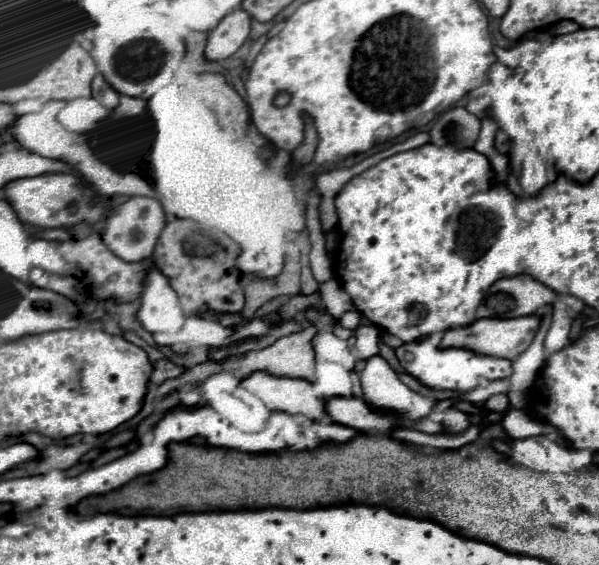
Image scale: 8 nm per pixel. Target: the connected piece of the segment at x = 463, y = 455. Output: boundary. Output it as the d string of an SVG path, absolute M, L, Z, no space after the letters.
M358 433L354 439L350 439L348 443L322 443L320 447L312 449L312 451L278 451L278 453L240 453L234 449L214 449L214 447L192 447L190 443L170 443L168 445L168 465L158 471L158 473L150 473L150 475L140 475L132 481L128 481L126 485L122 485L120 489L114 489L106 495L92 495L82 499L80 503L76 503L72 507L72 511L76 515L90 515L90 513L116 513L116 515L162 515L162 513L192 513L192 511L236 511L236 509L264 509L264 507L290 507L290 509L316 509L316 507L332 507L332 505L376 505L376 507L386 507L390 511L402 513L402 515L412 515L418 519L432 519L444 527L448 527L452 533L460 535L460 537L468 537L468 539L478 539L484 541L484 535L488 535L488 531L492 531L492 535L520 535L520 539L524 539L524 535L528 535L528 525L530 519L534 519L534 527L542 527L546 523L550 523L548 519L548 511L546 511L546 503L544 503L544 489L554 491L556 487L564 485L564 483L572 483L570 477L564 475L554 475L554 473L536 473L528 467L522 467L520 463L512 461L508 455L494 451L490 445L482 445L482 443L470 443L464 445L460 449L448 449L442 451L440 455L426 455L416 451L414 447L394 441L390 435L362 435Z

